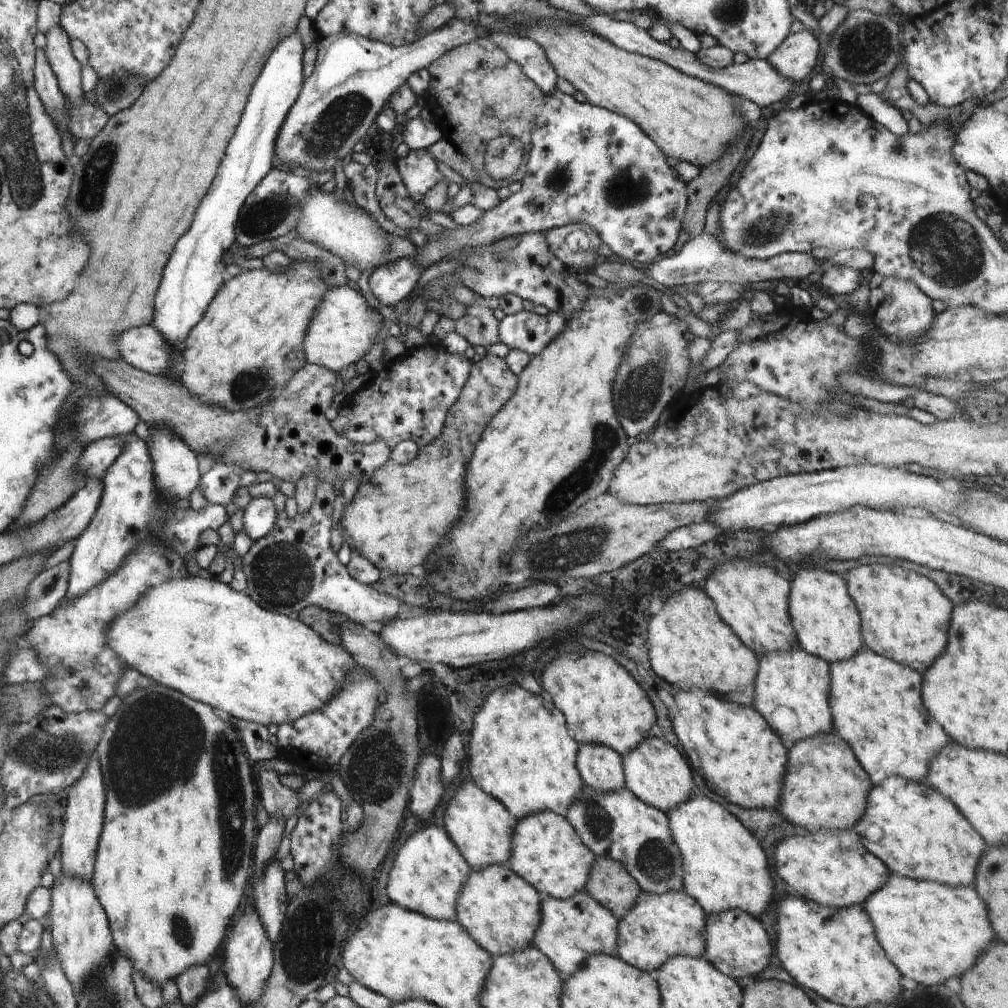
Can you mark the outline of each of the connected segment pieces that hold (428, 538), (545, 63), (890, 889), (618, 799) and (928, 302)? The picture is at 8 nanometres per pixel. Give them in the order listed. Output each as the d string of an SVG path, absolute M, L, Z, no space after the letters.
M486 354L479 362L473 362L460 396L446 413L443 432L426 446L419 447L417 456L412 461L400 464L389 459L385 466L371 474L370 479L365 478L359 484L354 500L345 506L339 529L350 548L358 551L381 572L408 575L412 566L422 565L426 557L435 552L437 544L453 522L459 521L459 514L463 511L465 503L467 464L487 422L514 394L518 381L519 378L508 368L505 359L496 355Z
M489 33L486 38L500 45L500 48L521 66L522 72L532 79L544 94L556 89L556 80L559 76L549 63L545 50L537 42L508 33Z
M889 873L886 884L871 894L862 904L862 908L873 922L880 946L901 972L902 978L908 978L924 986L944 985L950 978L961 978L965 972L973 968L994 940L986 905L974 886L953 887Z
M588 786L582 787L566 818L596 857L621 862L641 891L653 895L684 891L683 858L674 842L667 814L642 802L627 787L615 793L599 793Z
M884 277L880 286L870 289L869 298L870 305L874 306L873 325L882 328L887 337L891 334L892 338L899 339L921 337L930 328L935 317L933 300L908 279Z

